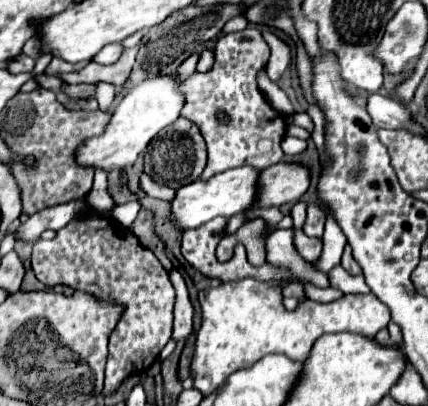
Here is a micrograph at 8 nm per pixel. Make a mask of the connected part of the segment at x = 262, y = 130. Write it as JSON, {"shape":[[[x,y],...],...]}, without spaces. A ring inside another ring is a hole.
{"shape":[[[247,26],[241,32],[223,34],[215,42],[215,62],[209,72],[197,72],[181,82],[179,90],[185,96],[185,106],[181,116],[193,120],[201,136],[205,138],[209,160],[201,178],[215,176],[217,172],[225,172],[229,168],[251,166],[255,170],[269,168],[273,164],[283,162],[281,140],[287,130],[285,116],[277,112],[265,98],[265,94],[257,86],[257,72],[269,60],[269,46],[263,40],[257,26]],[[223,110],[231,116],[229,124],[219,124],[215,120],[215,112]]]}

